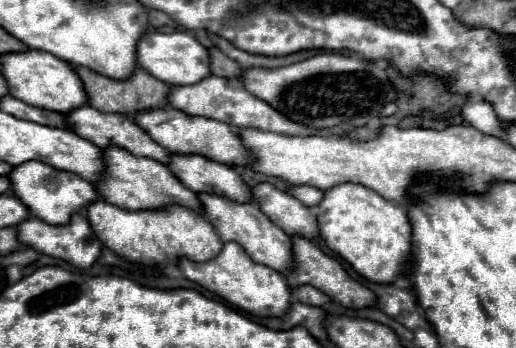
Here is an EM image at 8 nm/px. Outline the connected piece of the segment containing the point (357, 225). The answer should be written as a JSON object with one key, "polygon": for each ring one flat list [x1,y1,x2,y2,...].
{"polygon":[[337,184,325,190,323,200,313,208,319,236,329,250,339,254,363,278,379,284,393,282,405,272,411,260,411,224,401,204,385,200,361,184]]}

